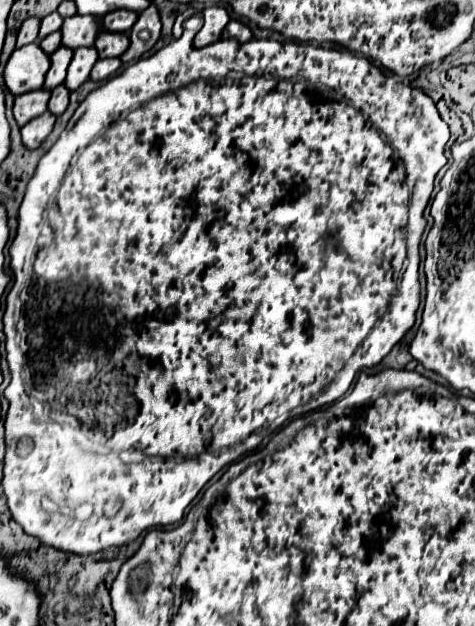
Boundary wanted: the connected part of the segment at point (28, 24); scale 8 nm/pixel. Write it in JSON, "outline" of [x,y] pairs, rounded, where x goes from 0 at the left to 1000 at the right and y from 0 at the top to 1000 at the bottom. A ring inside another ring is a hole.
{"outline":[[[61,27],[61,30],[48,34],[48,40],[44,40],[44,46],[40,46],[40,56],[36,56],[36,75],[48,75],[48,72],[57,72],[57,69],[78,65],[82,37],[86,37],[82,27]]]}

